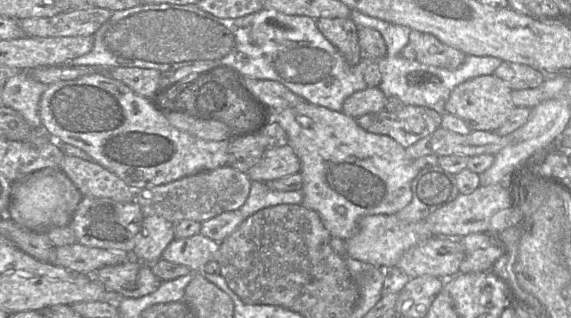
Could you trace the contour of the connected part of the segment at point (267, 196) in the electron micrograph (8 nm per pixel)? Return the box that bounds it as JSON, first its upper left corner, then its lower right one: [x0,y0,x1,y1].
[239,181,303,217]

